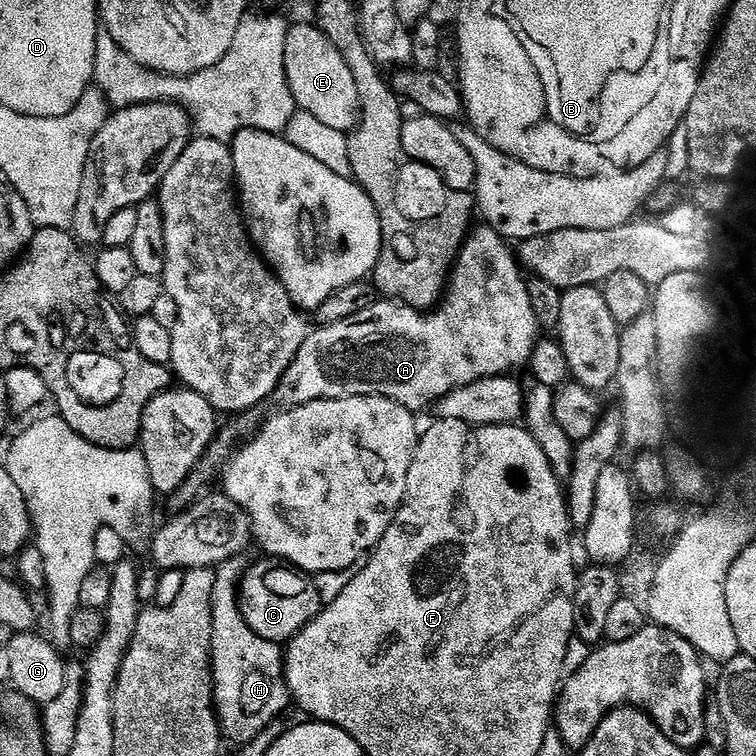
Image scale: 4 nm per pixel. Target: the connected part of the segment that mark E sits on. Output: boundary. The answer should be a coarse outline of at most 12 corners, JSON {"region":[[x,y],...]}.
{"region":[[311,23],[289,27],[285,74],[299,111],[357,127],[354,74]]}

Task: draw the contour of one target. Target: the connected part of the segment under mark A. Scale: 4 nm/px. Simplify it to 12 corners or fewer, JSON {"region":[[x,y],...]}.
{"region":[[476,226],[435,310],[309,331],[274,400],[420,414],[529,363],[509,241]]}

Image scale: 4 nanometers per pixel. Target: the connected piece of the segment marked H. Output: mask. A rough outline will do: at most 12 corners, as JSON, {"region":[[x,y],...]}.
{"region":[[242,561],[215,569],[212,698],[240,746],[290,700],[285,649],[240,613]]}

